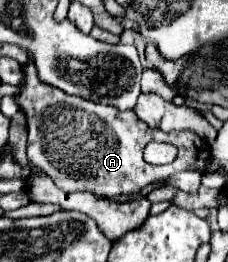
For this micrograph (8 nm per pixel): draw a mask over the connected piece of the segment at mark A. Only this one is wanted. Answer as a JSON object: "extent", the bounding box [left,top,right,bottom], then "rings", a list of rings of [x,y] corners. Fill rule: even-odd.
{"extent":[16,58,210,197],"rings":[[[30,58],[23,69],[26,79],[16,103],[20,103],[20,109],[28,121],[28,159],[62,191],[90,191],[98,196],[112,197],[122,193],[138,193],[148,183],[164,181],[168,175],[180,171],[204,171],[210,149],[196,133],[164,133],[148,127],[132,111],[118,111],[116,107],[66,95],[36,77],[36,67]],[[150,141],[176,145],[178,157],[167,165],[148,165],[142,159],[142,151]]]}

